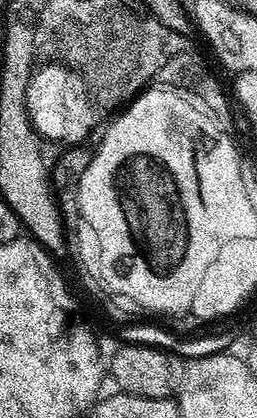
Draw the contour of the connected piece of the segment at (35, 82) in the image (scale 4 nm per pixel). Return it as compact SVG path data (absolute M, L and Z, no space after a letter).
M47 63L36 68L29 79L27 88L27 109L31 126L40 138L63 143L79 143L91 133L95 125L93 97L87 94L88 82L74 69Z

